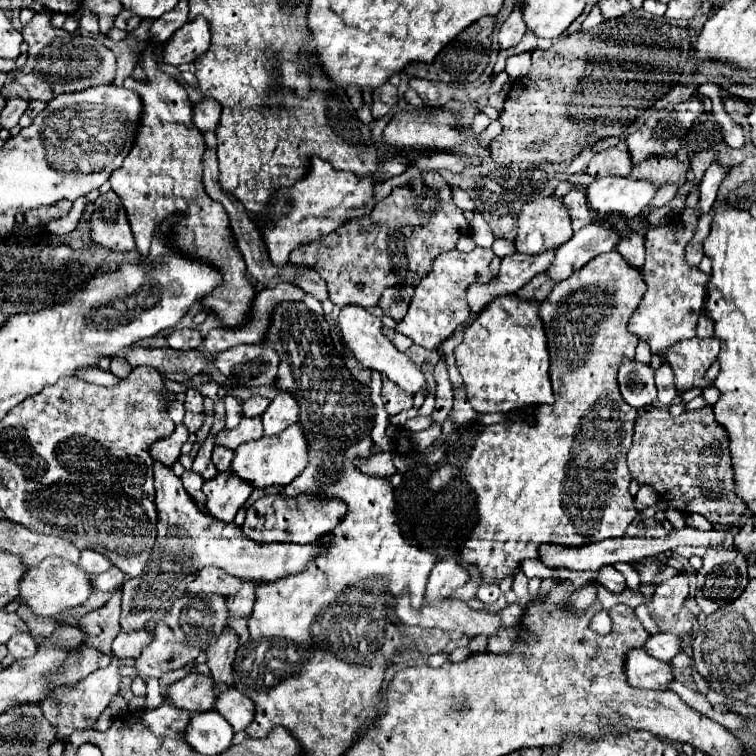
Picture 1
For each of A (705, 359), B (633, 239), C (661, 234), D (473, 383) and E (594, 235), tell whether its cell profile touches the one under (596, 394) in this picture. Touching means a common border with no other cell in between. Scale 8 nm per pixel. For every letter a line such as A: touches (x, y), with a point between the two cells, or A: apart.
A: apart
B: touches (626, 260)
C: touches (636, 306)
D: touches (549, 359)
E: touches (585, 264)

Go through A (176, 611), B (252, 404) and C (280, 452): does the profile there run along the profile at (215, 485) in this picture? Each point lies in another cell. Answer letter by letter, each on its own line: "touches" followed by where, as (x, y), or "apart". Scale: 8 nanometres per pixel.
A: apart
B: apart
C: touches (241, 478)

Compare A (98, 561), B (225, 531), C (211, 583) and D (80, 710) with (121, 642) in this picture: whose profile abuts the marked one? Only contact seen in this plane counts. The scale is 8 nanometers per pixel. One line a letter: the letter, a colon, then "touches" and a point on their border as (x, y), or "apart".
A: apart
B: touches (132, 630)
C: apart
D: touches (118, 656)

